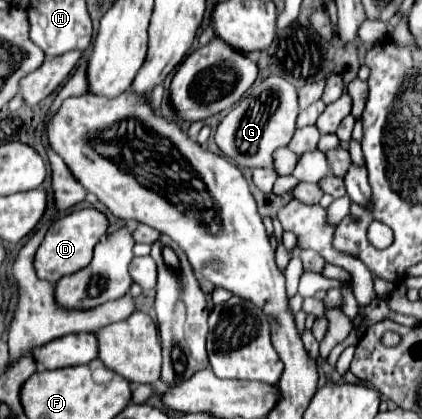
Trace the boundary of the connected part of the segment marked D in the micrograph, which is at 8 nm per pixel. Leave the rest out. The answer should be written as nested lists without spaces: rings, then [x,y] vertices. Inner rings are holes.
[[[93,207],[75,209],[75,211],[67,213],[63,219],[55,221],[49,227],[49,231],[47,231],[41,247],[37,249],[37,255],[35,255],[37,275],[41,279],[45,279],[45,281],[57,283],[61,277],[71,275],[73,271],[79,271],[81,267],[85,267],[91,261],[93,247],[107,233],[107,227],[109,227],[109,219],[101,211],[97,211]]]

